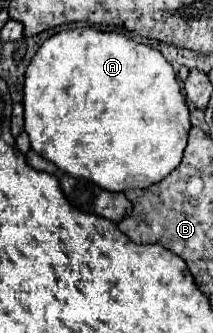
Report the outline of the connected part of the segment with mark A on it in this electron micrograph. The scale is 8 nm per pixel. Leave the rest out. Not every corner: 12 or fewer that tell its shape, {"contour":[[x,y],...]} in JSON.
{"contour":[[63,30],[25,72],[25,132],[111,192],[173,172],[191,128],[173,66]]}

